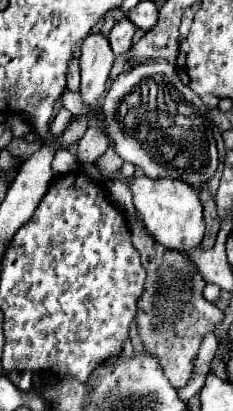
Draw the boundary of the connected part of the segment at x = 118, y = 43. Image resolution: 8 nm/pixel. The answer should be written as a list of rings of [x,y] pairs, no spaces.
[[[127,18],[119,20],[119,22],[113,26],[113,30],[109,32],[109,44],[111,44],[115,56],[121,56],[121,54],[125,54],[125,52],[131,48],[131,38],[133,38],[135,30],[137,30],[137,28],[135,28]]]

